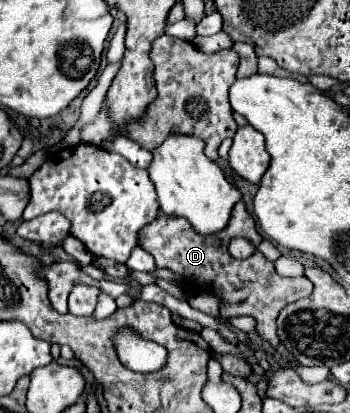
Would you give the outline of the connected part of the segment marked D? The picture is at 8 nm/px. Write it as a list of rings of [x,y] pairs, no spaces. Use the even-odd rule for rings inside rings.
[[[244,202],[236,204],[228,228],[224,228],[224,232],[218,232],[216,236],[196,236],[188,220],[176,218],[176,216],[158,216],[140,232],[142,246],[154,256],[158,268],[168,268],[176,274],[182,274],[186,278],[184,284],[190,290],[190,294],[192,294],[192,278],[194,278],[194,292],[210,292],[210,294],[220,296],[222,318],[252,316],[258,322],[256,324],[258,336],[276,348],[280,344],[276,336],[278,312],[286,304],[308,296],[312,292],[312,282],[306,276],[298,276],[298,278],[280,276],[274,270],[274,264],[260,252],[254,252],[246,260],[232,258],[228,252],[228,242],[236,236],[248,238],[254,246],[262,242],[262,236],[256,232],[254,220],[246,212]],[[228,312],[238,312],[238,314],[228,314]]]

